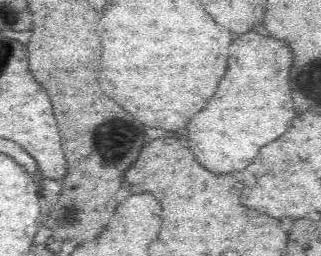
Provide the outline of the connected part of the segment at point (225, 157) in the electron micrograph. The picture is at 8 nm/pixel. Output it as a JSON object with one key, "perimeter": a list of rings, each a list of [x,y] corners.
{"perimeter":[[[245,33],[231,45],[229,69],[215,97],[189,123],[189,147],[197,161],[213,173],[241,171],[251,165],[259,149],[281,137],[295,119],[295,101],[289,85],[293,51],[285,41]]]}

